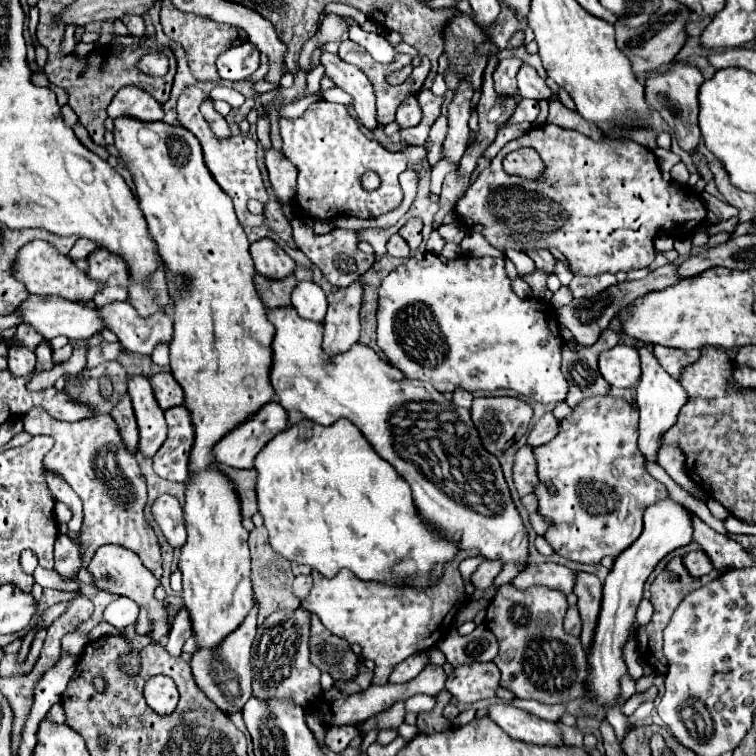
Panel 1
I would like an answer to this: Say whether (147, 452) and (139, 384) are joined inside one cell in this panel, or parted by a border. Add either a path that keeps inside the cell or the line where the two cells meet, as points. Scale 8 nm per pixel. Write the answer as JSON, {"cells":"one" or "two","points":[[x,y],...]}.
{"cells":"one","points":[[161,436],[152,412]]}

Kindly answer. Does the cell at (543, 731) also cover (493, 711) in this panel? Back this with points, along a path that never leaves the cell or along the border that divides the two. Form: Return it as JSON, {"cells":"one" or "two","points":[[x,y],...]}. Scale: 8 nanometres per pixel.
{"cells":"one","points":[[518,724]]}

